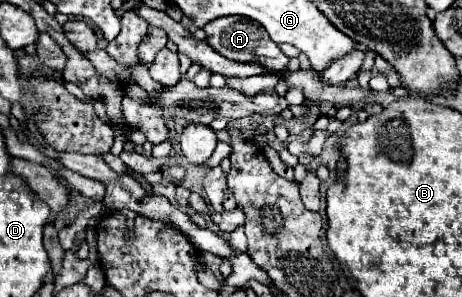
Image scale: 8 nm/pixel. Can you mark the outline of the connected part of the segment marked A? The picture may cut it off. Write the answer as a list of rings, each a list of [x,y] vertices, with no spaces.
[[[224,16],[208,22],[204,26],[204,32],[208,36],[208,44],[222,54],[228,60],[268,60],[268,72],[280,72],[288,66],[288,56],[268,38],[268,32],[250,18],[240,16]]]

